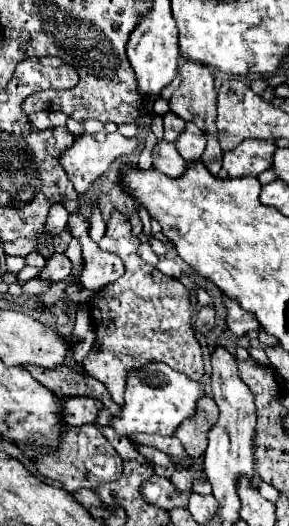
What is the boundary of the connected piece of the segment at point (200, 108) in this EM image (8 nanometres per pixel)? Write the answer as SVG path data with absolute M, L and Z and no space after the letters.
M182 61L180 63L180 87L172 93L170 97L170 111L176 113L178 117L182 117L184 121L194 121L208 137L208 145L204 151L204 165L208 167L208 171L212 175L218 175L220 171L220 161L222 161L222 149L218 145L218 131L216 131L216 85L214 85L214 77L210 73L210 69L206 65L200 63L192 63L192 61Z

